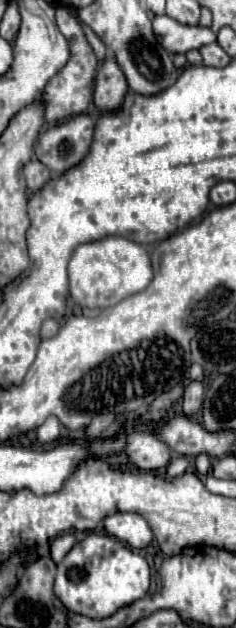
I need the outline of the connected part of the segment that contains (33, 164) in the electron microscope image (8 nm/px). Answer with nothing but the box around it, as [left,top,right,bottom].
[23,158,51,192]

